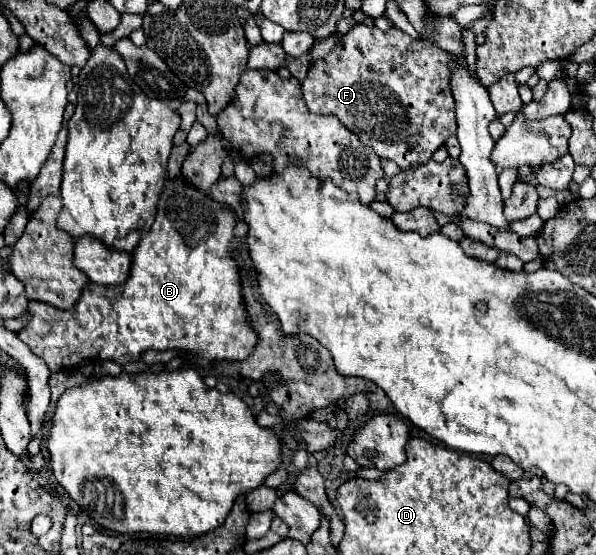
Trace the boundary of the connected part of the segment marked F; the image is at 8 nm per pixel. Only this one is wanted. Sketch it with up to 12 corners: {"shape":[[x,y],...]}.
{"shape":[[356,24],[302,82],[380,158],[456,134],[462,58]]}

